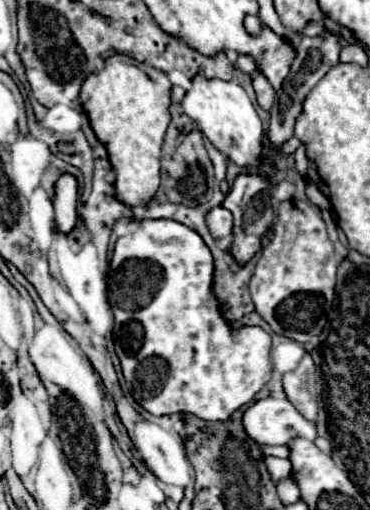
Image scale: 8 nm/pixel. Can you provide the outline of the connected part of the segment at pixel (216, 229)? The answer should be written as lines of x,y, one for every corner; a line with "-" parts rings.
218,205
214,207
210,213
208,213
208,227
210,227
210,233
216,237
216,239
222,239
226,235
232,233
232,227
234,227
234,217
232,213

